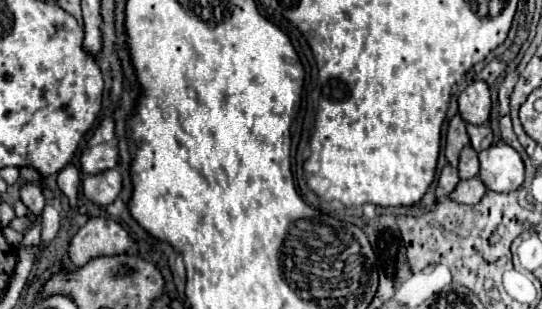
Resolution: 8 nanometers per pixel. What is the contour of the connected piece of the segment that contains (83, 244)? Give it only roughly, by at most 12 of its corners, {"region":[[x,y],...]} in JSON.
{"region":[[92,217],[72,237],[68,255],[80,267],[98,255],[132,249],[112,219]]}

